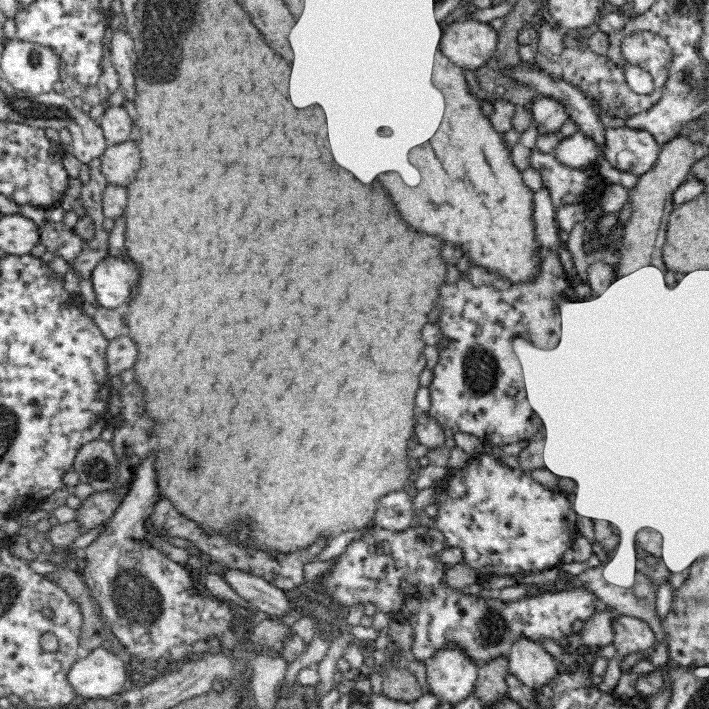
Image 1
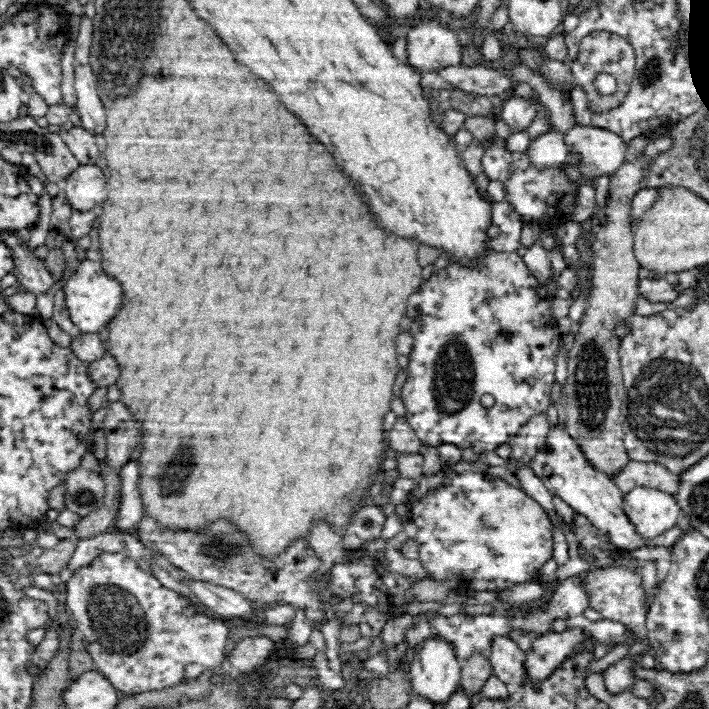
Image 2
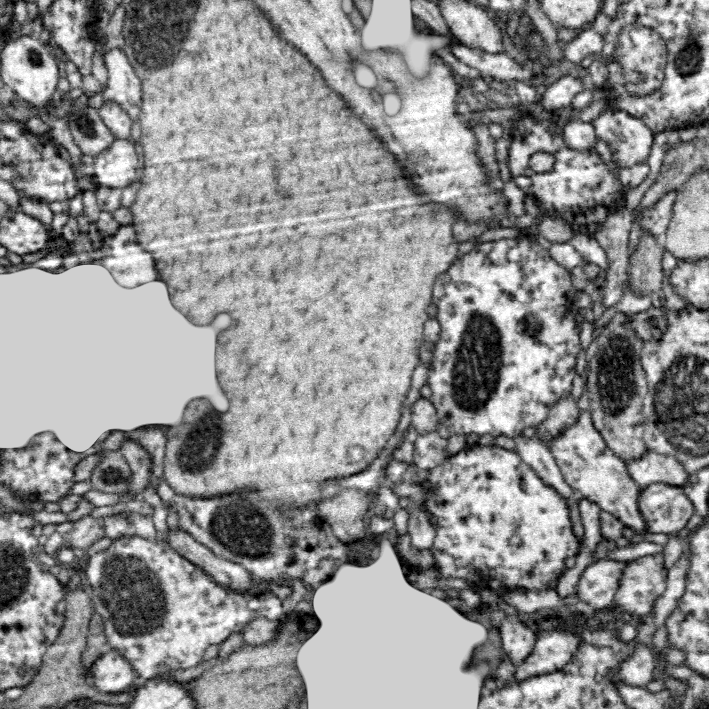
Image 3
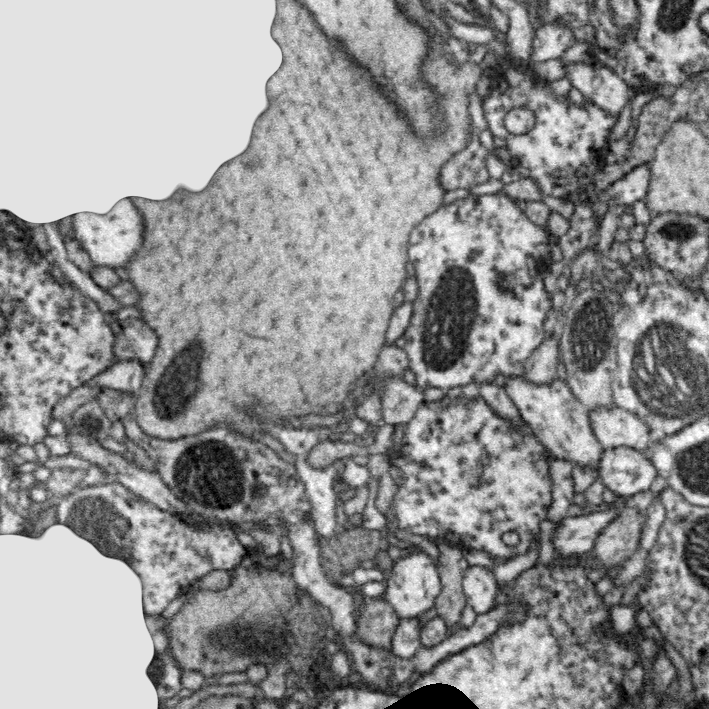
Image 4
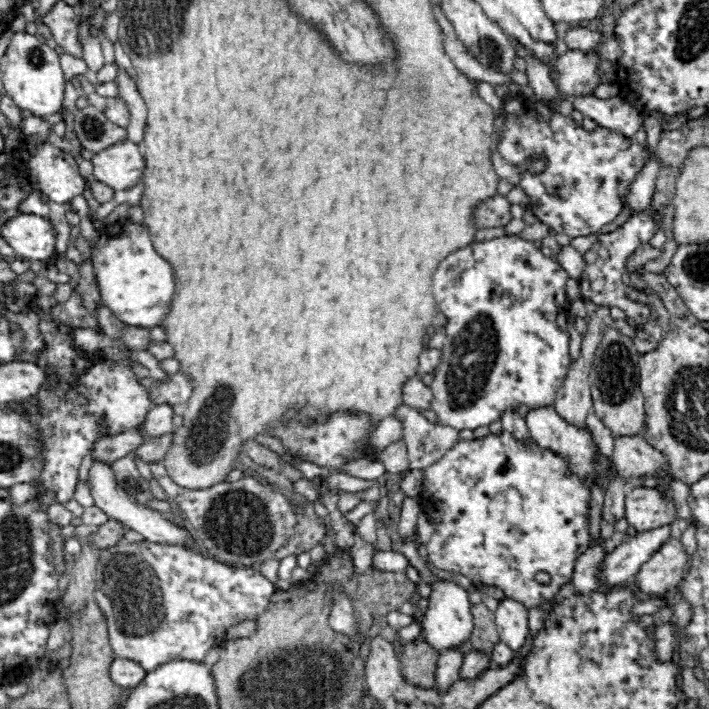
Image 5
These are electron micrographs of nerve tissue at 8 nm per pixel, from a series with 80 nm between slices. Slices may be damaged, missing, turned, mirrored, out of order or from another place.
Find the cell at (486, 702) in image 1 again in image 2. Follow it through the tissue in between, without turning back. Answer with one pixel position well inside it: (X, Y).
(476, 670)

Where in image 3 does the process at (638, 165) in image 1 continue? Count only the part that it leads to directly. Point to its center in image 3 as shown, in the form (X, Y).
(630, 139)

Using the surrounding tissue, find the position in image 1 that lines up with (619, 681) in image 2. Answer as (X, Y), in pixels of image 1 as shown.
(633, 676)

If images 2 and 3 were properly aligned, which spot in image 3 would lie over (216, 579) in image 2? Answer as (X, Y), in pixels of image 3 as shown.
(234, 560)

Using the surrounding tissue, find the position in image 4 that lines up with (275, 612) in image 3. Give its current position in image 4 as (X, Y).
(241, 562)

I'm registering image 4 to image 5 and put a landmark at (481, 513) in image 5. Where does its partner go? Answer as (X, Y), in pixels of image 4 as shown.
(450, 470)

